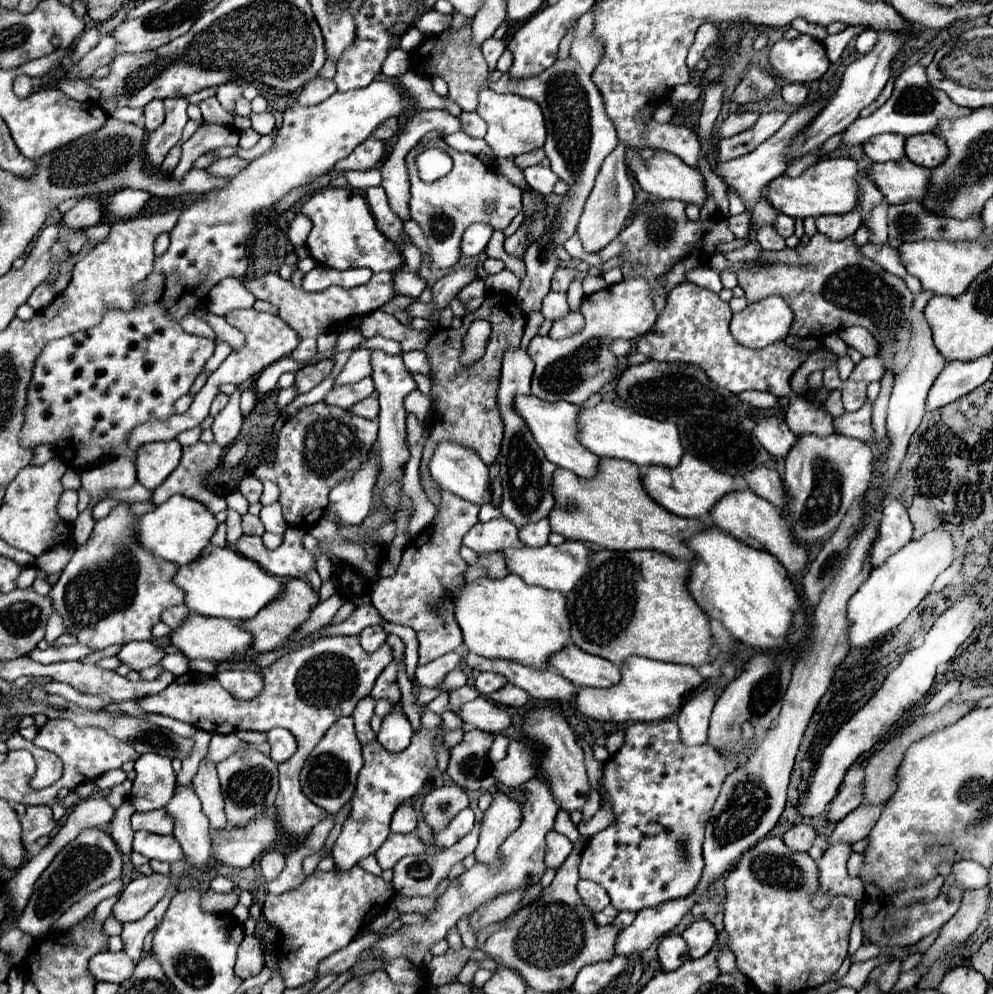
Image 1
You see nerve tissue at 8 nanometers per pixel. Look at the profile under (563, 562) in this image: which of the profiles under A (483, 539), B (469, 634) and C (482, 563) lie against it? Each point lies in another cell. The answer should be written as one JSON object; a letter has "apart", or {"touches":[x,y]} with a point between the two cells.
{"A":{"touches":[514,547]},"B":{"touches":[537,584]},"C":{"touches":[506,562]}}

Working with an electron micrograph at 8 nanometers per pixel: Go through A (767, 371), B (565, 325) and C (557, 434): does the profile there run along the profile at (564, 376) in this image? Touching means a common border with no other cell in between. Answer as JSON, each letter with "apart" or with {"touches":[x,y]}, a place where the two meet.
{"A":{"touches":[650,327]},"B":{"touches":[574,333]},"C":{"touches":[556,400]}}

